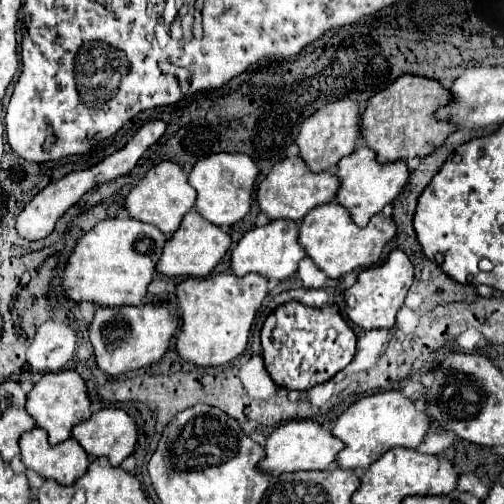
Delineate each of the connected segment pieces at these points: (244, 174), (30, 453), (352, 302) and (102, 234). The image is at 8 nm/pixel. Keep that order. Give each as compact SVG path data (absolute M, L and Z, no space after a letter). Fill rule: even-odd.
M219 152L207 158L201 158L189 172L189 184L197 190L195 210L217 226L233 226L239 222L251 208L251 194L259 170L247 154L229 154Z
M35 428L19 438L19 446L23 466L37 472L41 478L71 486L71 482L87 472L89 456L77 442L73 442L73 438L51 446L47 442L47 432Z
M395 248L381 266L361 270L357 282L345 290L345 304L349 318L365 330L391 328L395 324L395 314L401 308L411 284L413 284L413 264L403 250Z
M109 218L97 222L93 230L85 232L69 252L67 266L63 272L63 282L61 282L65 298L73 304L93 302L97 306L141 306L147 286L153 280L155 264L161 256L165 242L167 238L155 226L133 218Z

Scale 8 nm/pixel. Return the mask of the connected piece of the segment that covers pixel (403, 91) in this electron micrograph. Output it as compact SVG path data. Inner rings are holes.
M413 74L397 78L391 86L369 98L365 112L361 112L359 116L359 130L361 138L365 140L365 146L375 152L377 162L397 162L431 154L455 130L453 124L439 122L433 118L433 112L437 108L451 102L449 96L449 90L435 80L427 80L423 76Z

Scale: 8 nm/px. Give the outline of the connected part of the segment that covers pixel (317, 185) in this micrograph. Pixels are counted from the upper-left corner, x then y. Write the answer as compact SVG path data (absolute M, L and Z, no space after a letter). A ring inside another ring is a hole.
M299 156L287 158L277 162L269 174L259 182L257 186L257 204L259 210L269 218L269 220L291 220L291 222L299 222L303 220L303 216L321 204L327 204L335 198L337 194L337 176L333 176L331 172L319 172L313 174L311 170L307 170L307 166L303 164L303 160Z

